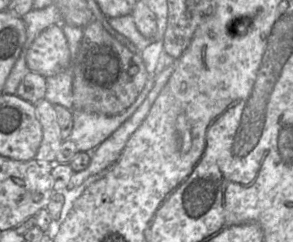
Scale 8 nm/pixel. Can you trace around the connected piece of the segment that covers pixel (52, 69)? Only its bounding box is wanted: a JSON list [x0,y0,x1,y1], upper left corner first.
[26,24,70,76]

